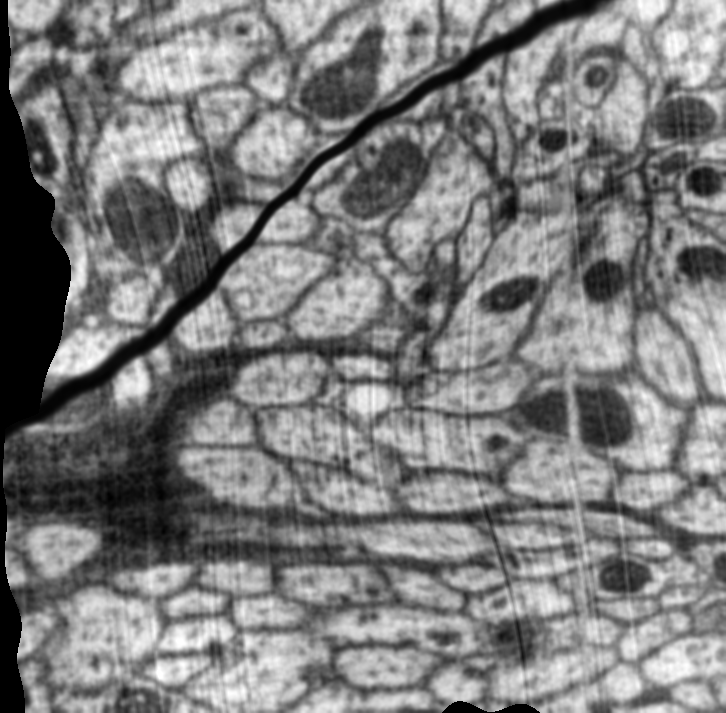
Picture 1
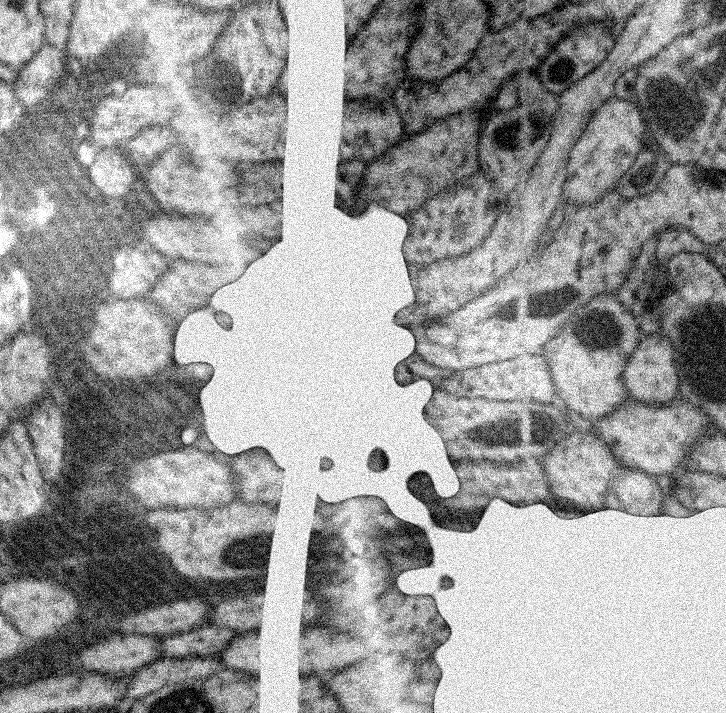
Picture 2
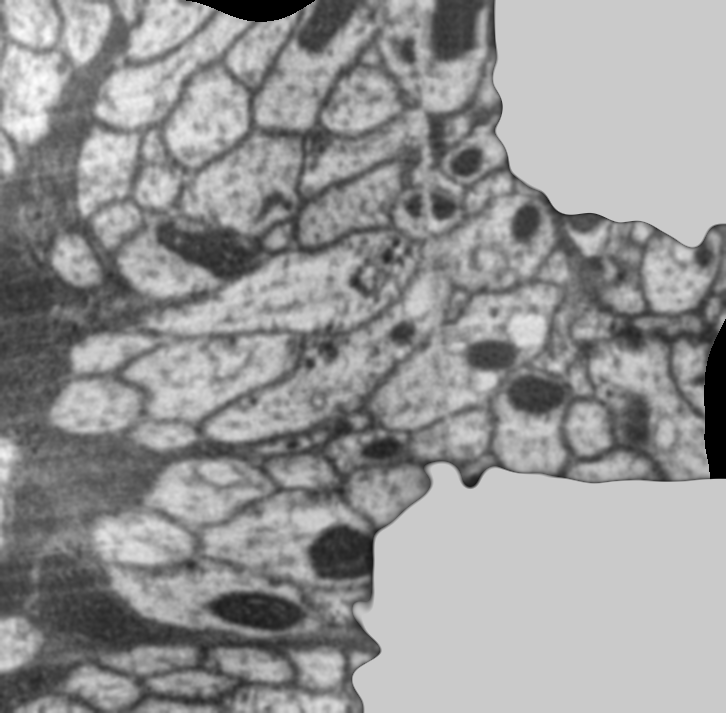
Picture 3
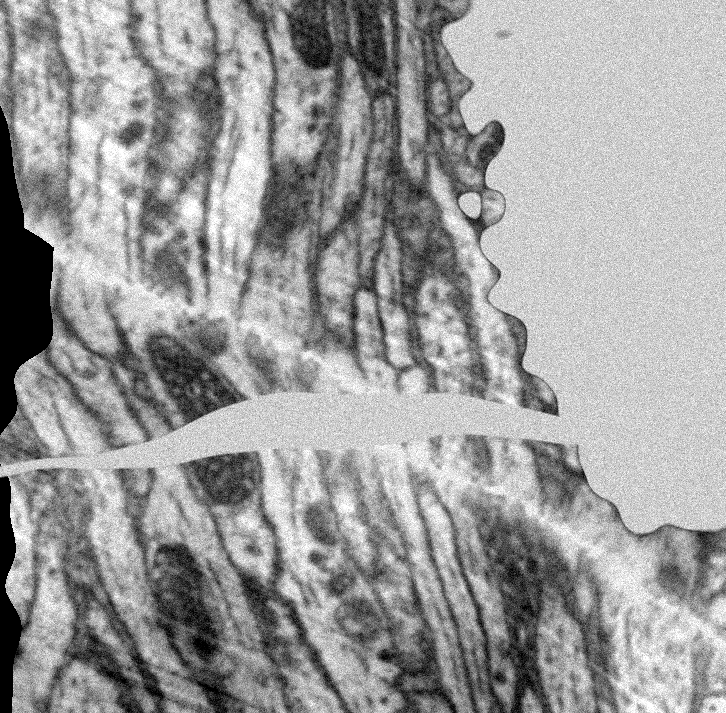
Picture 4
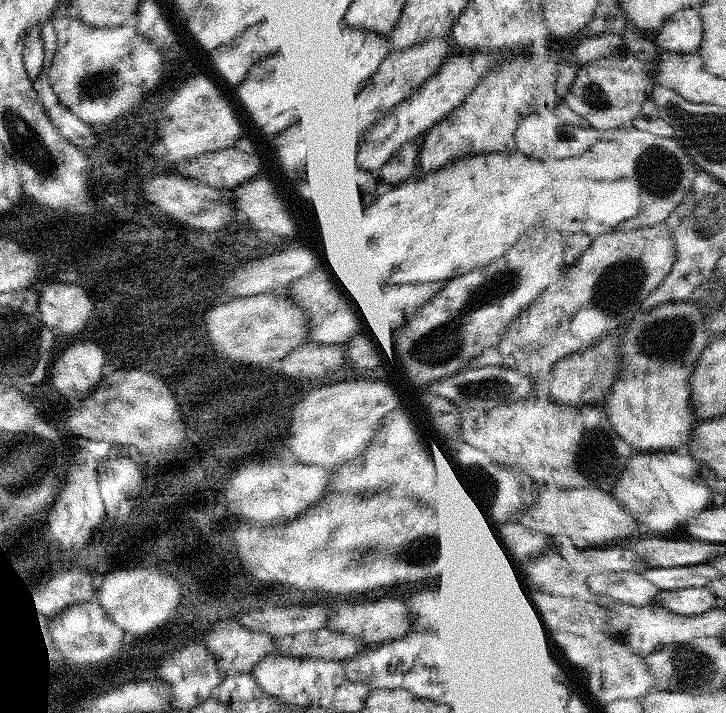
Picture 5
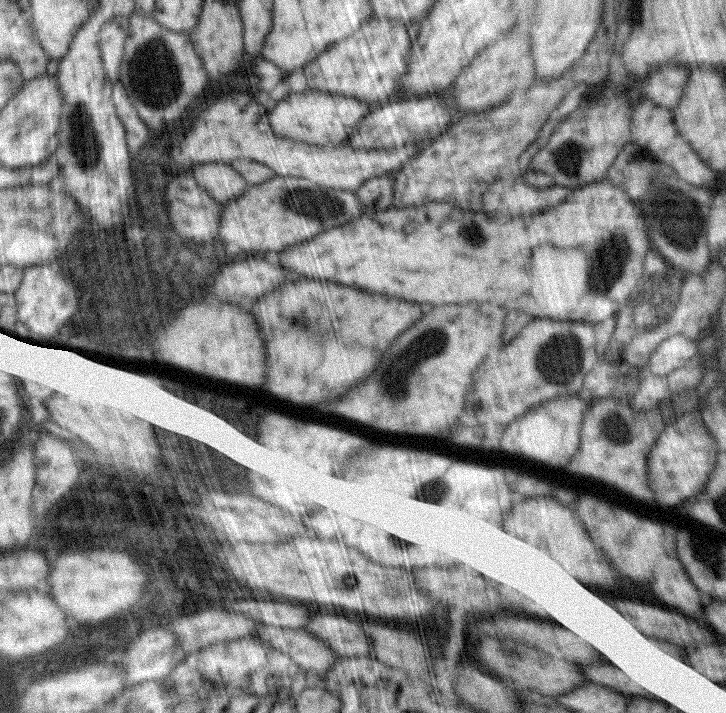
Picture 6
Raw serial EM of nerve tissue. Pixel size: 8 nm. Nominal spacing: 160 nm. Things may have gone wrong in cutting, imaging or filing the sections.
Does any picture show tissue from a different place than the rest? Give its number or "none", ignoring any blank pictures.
4

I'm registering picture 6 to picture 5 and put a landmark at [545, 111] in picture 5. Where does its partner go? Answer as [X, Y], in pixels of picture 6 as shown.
[509, 173]

